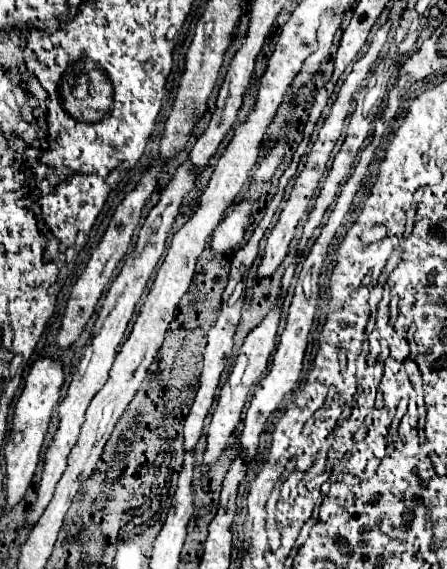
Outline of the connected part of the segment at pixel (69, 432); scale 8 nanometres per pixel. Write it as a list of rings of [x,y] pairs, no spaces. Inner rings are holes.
[[[186,160],[174,174],[174,178],[170,180],[170,184],[166,186],[160,202],[152,208],[152,212],[148,214],[140,234],[138,234],[138,246],[134,248],[134,252],[128,256],[128,260],[124,262],[120,274],[116,276],[116,280],[112,282],[110,290],[106,292],[106,298],[104,298],[104,304],[102,304],[102,310],[98,314],[98,320],[94,324],[94,330],[92,330],[92,356],[90,356],[90,362],[88,362],[88,368],[86,372],[80,376],[80,374],[74,374],[70,386],[68,386],[68,394],[66,398],[60,402],[60,422],[58,422],[58,430],[54,434],[54,440],[52,444],[46,448],[46,458],[44,458],[44,468],[42,468],[42,478],[38,482],[38,488],[36,488],[36,504],[32,506],[30,514],[26,516],[24,520],[24,526],[22,526],[22,532],[20,532],[20,546],[24,544],[24,540],[28,538],[30,530],[34,528],[34,522],[40,520],[42,512],[46,510],[48,502],[52,500],[54,496],[54,488],[56,488],[56,482],[60,480],[60,476],[64,474],[66,470],[66,458],[72,450],[72,446],[76,444],[78,440],[78,434],[80,434],[80,428],[84,424],[84,414],[86,414],[86,408],[88,404],[92,402],[92,398],[96,396],[96,392],[106,384],[108,380],[108,372],[114,364],[114,358],[116,358],[116,348],[120,346],[122,338],[124,338],[124,330],[134,314],[134,308],[146,288],[146,282],[154,270],[154,266],[158,264],[162,252],[164,252],[164,244],[166,244],[166,236],[172,228],[172,222],[178,214],[178,208],[182,204],[182,198],[196,186],[196,174],[192,172],[190,168],[190,160]]]

